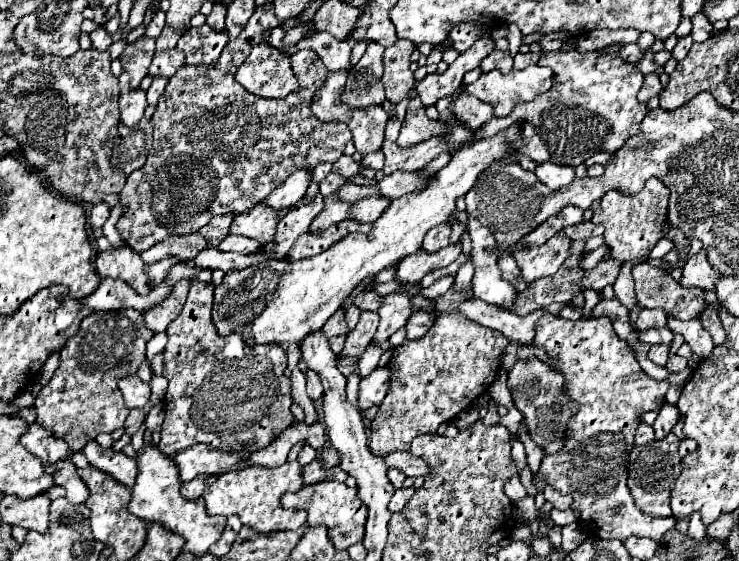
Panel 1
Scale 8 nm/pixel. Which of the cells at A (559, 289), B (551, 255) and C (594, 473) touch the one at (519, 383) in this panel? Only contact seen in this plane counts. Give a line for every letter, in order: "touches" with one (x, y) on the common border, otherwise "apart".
A: apart
B: apart
C: touches (568, 399)

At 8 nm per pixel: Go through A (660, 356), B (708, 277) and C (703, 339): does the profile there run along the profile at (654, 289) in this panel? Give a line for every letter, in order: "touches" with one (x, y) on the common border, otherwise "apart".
A: apart
B: touches (689, 287)
C: touches (681, 319)

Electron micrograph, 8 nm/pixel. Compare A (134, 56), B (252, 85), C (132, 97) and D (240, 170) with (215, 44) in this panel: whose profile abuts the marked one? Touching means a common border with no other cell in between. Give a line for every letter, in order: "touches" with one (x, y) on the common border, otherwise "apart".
A: apart
B: apart
C: apart
D: touches (212, 62)

